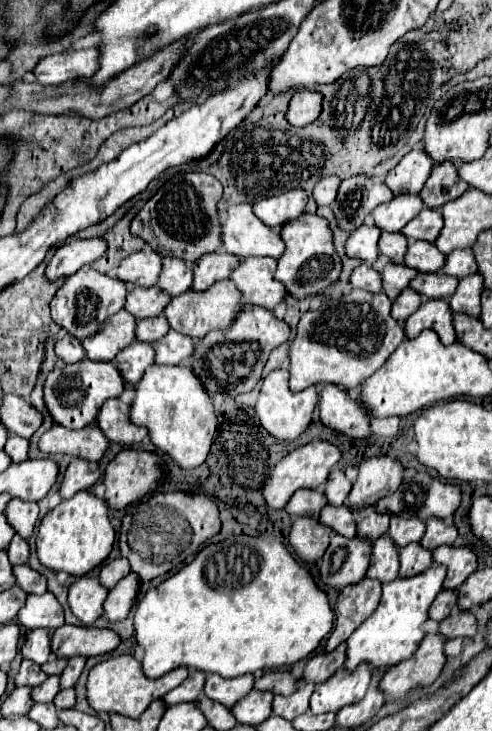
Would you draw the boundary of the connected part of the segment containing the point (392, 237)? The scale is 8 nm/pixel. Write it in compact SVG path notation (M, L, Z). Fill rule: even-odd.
M387 232L381 234L379 254L387 256L395 264L401 264L405 252L407 252L407 238L403 234L387 234Z

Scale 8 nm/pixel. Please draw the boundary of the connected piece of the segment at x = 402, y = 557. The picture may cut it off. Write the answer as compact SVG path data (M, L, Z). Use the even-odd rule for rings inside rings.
M413 542L399 550L399 562L401 562L399 576L411 578L413 574L421 574L423 570L427 570L433 564L433 558L429 550L425 550L419 542Z

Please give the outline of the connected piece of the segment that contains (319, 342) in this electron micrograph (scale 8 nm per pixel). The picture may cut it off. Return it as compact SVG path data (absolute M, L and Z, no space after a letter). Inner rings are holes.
M353 290L349 296L341 298L339 304L327 300L317 310L305 312L297 324L297 336L289 346L291 390L301 392L309 386L319 384L335 384L345 390L351 390L357 388L361 382L365 382L371 374L375 374L375 370L379 370L385 364L385 360L395 352L395 348L405 340L403 322L393 320L389 310L391 300L383 292L371 294L365 290ZM345 322L357 322L351 324L347 344L345 344ZM329 332L333 342L337 340L343 342L343 348L337 348L337 344L329 344ZM363 338L365 342L373 344L369 350L363 350Z

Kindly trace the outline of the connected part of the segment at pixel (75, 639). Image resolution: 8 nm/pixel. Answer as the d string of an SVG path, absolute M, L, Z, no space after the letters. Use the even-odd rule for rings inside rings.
M61 626L51 638L51 652L57 658L75 656L101 656L109 654L119 644L119 636L107 628L85 628L85 626Z

